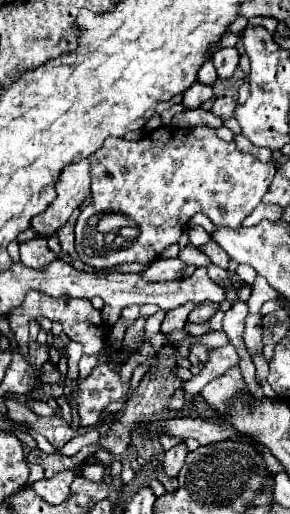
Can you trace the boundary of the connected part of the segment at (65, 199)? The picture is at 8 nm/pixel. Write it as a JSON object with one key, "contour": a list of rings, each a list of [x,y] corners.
{"contour":[[[77,161],[63,169],[55,183],[57,199],[47,207],[45,213],[33,217],[31,229],[39,237],[51,237],[59,227],[67,223],[71,213],[83,203],[83,199],[89,195],[89,161]]]}

